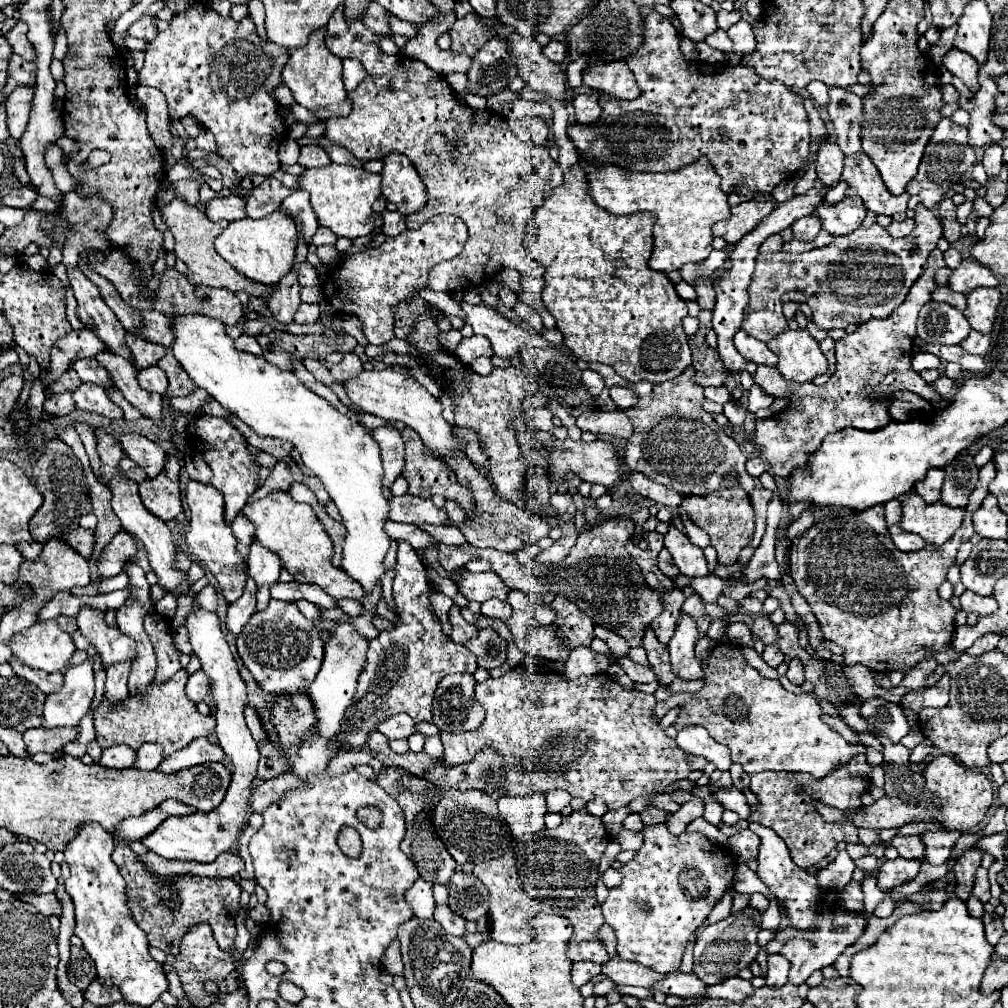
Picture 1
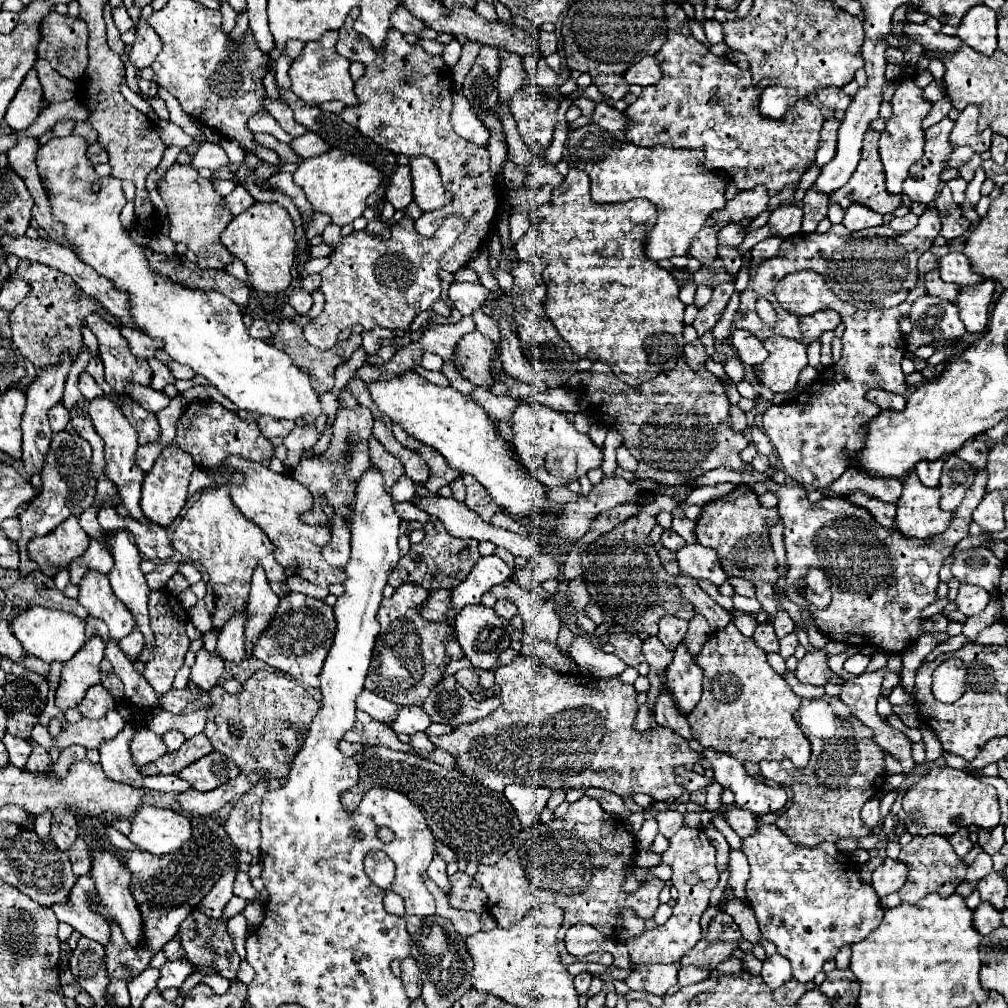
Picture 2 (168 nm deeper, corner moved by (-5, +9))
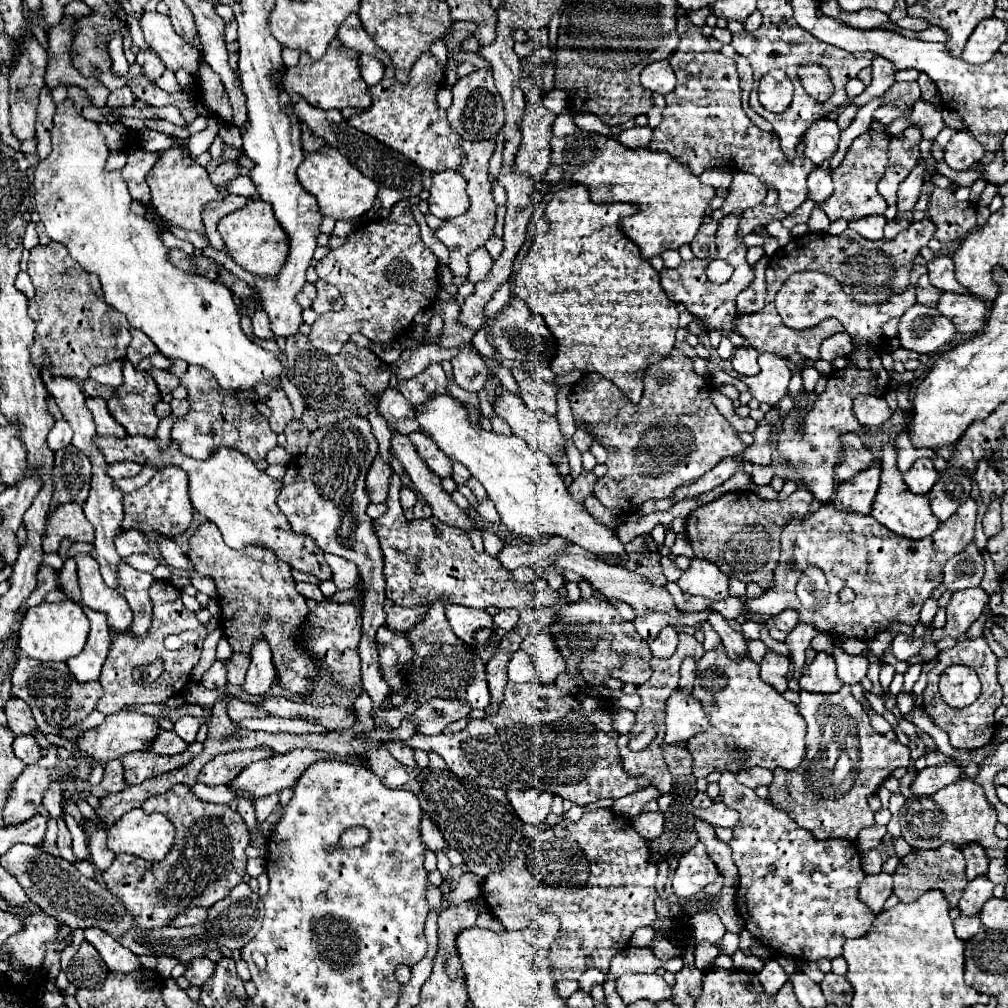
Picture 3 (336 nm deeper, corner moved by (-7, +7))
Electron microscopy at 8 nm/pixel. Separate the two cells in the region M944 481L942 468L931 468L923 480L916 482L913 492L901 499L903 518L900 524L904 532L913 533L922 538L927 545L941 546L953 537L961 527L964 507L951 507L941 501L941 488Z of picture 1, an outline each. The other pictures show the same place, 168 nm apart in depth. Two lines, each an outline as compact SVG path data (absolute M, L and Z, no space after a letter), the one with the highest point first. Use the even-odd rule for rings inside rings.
M931 468L923 480L916 482L913 492L921 496L926 504L941 501L941 488L944 481L942 468Z
M916 492L904 496L901 505L901 528L920 536L927 545L946 544L961 527L965 513L964 507L951 507L940 501L926 504Z

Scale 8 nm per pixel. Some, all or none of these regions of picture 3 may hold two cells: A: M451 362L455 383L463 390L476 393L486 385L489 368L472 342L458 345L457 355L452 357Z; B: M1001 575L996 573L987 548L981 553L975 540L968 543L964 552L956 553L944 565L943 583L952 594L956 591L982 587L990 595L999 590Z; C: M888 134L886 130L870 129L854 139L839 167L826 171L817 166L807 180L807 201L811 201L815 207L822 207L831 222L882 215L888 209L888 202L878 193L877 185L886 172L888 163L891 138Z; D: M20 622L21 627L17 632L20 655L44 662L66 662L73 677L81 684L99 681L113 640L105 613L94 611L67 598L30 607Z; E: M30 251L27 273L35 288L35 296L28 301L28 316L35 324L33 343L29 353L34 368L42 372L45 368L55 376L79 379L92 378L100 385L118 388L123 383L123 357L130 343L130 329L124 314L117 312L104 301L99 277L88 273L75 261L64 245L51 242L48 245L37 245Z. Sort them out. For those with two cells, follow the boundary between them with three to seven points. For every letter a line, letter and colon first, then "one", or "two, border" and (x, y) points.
A: one
B: two, border (981, 553), (984, 573), (979, 581), (979, 585)
C: two, border (831, 170), (831, 195), (821, 206)
D: two, border (83, 606), (83, 613), (89, 621), (85, 645), (77, 654), (64, 661)
E: two, border (122, 360), (116, 358), (92, 366), (88, 372), (89, 377)

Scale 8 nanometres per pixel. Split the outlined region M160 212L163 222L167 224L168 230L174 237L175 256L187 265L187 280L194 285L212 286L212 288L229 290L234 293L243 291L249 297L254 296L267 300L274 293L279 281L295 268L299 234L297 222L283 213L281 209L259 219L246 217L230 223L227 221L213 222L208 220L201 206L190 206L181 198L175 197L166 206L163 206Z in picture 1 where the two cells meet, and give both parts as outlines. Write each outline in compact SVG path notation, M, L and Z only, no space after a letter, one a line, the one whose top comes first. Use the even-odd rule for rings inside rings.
M178 197L173 198L166 206L163 206L160 212L163 222L167 224L168 230L172 232L174 237L176 258L187 265L188 272L186 276L190 283L197 286L212 286L212 288L229 290L234 293L243 291L249 297L254 296L265 300L272 296L276 286L249 280L249 278L239 274L231 264L223 260L223 257L215 251L215 240L227 228L227 221L213 222L208 220L201 206L190 206Z
M278 209L264 218L246 217L228 223L227 228L215 240L215 251L249 280L276 286L295 268L298 234L297 222Z

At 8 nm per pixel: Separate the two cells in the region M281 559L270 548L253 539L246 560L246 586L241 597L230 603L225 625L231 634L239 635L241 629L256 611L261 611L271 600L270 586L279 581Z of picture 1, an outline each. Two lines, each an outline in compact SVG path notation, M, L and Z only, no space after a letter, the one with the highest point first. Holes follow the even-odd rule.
M253 539L249 557L246 560L247 576L253 577L257 583L257 604L256 611L261 611L271 600L270 586L279 581L280 570L282 569L281 559L270 548Z
M246 577L246 586L241 597L235 602L230 603L229 610L226 615L225 625L231 634L239 635L241 629L249 621L249 617L256 612L257 604L257 583L253 577Z

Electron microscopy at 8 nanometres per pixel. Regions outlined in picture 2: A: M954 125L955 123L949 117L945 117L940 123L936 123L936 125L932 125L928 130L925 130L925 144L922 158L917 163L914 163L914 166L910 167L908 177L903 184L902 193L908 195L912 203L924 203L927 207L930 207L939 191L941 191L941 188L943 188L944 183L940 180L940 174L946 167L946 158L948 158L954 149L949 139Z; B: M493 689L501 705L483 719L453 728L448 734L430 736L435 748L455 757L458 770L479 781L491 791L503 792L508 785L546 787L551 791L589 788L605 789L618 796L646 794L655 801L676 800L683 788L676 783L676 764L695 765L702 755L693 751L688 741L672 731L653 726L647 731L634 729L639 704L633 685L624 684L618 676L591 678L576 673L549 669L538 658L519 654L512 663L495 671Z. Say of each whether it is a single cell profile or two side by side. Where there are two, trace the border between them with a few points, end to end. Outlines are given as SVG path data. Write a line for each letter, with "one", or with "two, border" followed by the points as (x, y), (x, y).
A: one
B: one

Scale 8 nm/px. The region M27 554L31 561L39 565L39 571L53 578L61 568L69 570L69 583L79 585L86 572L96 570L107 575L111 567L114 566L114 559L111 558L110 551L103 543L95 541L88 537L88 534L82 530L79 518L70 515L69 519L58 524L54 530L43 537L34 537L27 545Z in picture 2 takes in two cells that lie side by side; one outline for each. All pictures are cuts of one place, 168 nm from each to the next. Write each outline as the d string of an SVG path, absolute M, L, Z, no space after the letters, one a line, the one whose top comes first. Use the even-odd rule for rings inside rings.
M70 515L49 534L28 542L27 554L38 563L40 572L53 578L61 568L68 569L74 559L86 552L89 541L91 538L82 530L79 518Z
M91 539L86 552L79 555L68 568L69 583L72 585L79 585L86 572L96 570L107 575L111 567L114 566L114 559L111 558L110 551L103 545L103 543Z

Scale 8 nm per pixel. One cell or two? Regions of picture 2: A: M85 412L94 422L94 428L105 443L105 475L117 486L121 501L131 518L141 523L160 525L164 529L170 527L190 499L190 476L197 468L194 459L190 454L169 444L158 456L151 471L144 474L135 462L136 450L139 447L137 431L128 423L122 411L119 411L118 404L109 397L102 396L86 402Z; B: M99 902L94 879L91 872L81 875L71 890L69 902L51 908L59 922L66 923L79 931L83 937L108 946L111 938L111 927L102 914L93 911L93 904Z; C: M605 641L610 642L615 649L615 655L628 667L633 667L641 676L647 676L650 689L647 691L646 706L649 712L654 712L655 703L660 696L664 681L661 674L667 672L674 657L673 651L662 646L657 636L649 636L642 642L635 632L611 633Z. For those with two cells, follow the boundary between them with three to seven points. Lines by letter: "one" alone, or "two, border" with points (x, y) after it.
A: two, border (145, 474), (141, 482), (138, 506), (152, 523)
B: one
C: two, border (643, 642), (641, 652), (648, 665), (647, 675)

